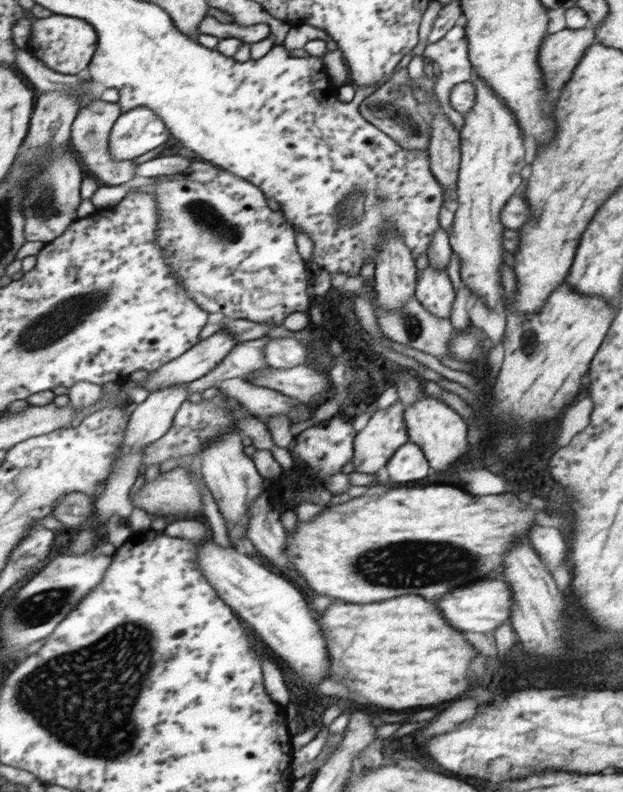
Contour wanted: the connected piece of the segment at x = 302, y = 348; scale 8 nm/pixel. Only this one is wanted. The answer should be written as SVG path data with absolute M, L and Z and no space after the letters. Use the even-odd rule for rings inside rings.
M272 338L266 346L267 364L273 368L293 368L308 357L309 348L296 338Z

